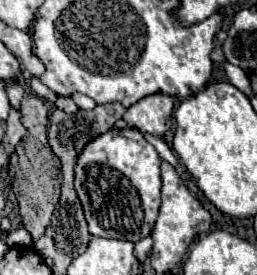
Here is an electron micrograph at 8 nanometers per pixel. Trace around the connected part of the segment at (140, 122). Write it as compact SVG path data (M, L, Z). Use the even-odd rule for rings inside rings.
M153 93L131 105L125 111L123 119L129 121L135 129L141 129L149 135L165 135L171 127L173 107L175 107L173 95Z

